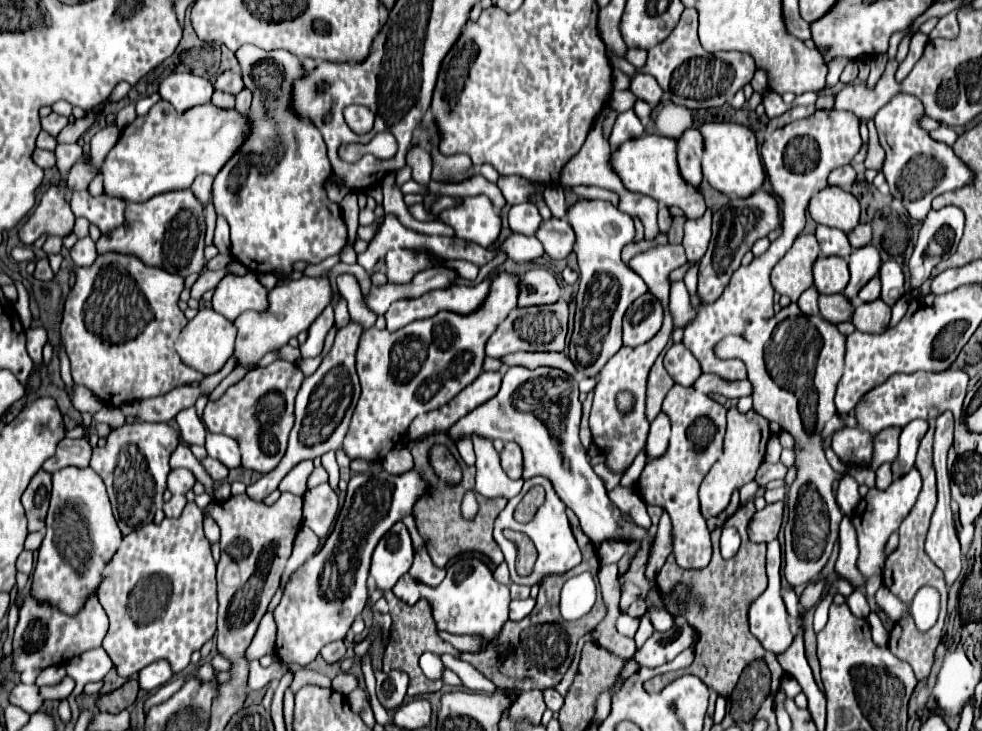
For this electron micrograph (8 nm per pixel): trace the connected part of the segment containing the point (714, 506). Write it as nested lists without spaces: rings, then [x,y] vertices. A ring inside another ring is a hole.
[[[733,405],[727,413],[727,433],[725,433],[725,451],[723,457],[717,459],[717,463],[711,467],[707,477],[701,483],[699,489],[699,501],[701,501],[701,513],[709,517],[717,517],[731,501],[731,495],[735,489],[741,489],[749,481],[755,479],[757,469],[761,467],[767,451],[767,441],[771,437],[769,421],[761,415],[757,415],[753,409],[747,413],[739,413],[739,409]]]

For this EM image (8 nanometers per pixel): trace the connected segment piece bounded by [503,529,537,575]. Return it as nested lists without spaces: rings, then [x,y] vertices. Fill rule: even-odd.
[[[505,529],[503,535],[509,535],[517,547],[519,547],[519,555],[517,555],[517,573],[519,575],[531,575],[533,571],[533,565],[537,561],[537,549],[533,545],[533,541],[521,533],[521,531],[511,531],[511,529]]]

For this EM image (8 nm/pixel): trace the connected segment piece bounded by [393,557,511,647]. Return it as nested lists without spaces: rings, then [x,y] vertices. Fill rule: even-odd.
[[[477,557],[471,559],[459,559],[453,565],[447,567],[447,577],[441,585],[429,587],[425,583],[415,581],[413,577],[403,575],[397,585],[393,587],[393,593],[405,601],[407,605],[417,603],[419,599],[429,601],[433,609],[433,617],[437,623],[437,629],[443,629],[451,635],[479,635],[481,647],[489,641],[497,639],[497,633],[501,633],[501,625],[509,619],[509,589],[493,579],[491,569],[479,561]]]

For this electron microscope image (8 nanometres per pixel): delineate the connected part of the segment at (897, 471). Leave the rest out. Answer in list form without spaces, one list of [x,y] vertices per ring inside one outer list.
[[[911,421],[909,425],[903,427],[903,433],[899,437],[899,457],[891,465],[893,467],[893,477],[901,477],[913,469],[915,463],[915,453],[919,447],[919,439],[925,435],[925,429],[929,429],[927,421]]]

